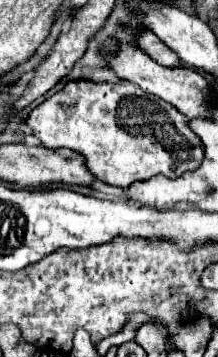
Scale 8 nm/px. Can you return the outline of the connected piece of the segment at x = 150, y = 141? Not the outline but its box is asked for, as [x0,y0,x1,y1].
[25,79,201,187]

